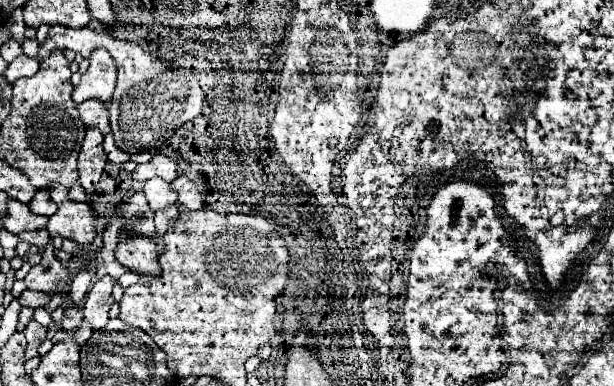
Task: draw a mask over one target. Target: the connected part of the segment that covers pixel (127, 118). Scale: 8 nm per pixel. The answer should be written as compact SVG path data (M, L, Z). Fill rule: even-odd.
M53 26L47 34L47 40L39 44L39 54L37 60L45 60L51 50L73 50L81 54L85 59L90 56L90 52L98 47L105 48L119 66L117 74L117 86L109 104L109 114L111 114L111 128L115 136L115 144L133 154L133 152L145 152L145 150L157 150L163 146L163 140L171 136L171 132L179 132L187 120L195 120L199 112L203 112L203 88L199 88L199 80L191 76L191 68L183 68L183 64L175 64L175 60L169 62L167 78L163 76L163 60L151 58L139 44L127 42L127 40L117 40L113 38L107 30L95 32L91 28L81 28L73 30L67 26ZM137 110L147 110L147 120L141 120L141 124L133 122L133 112Z

